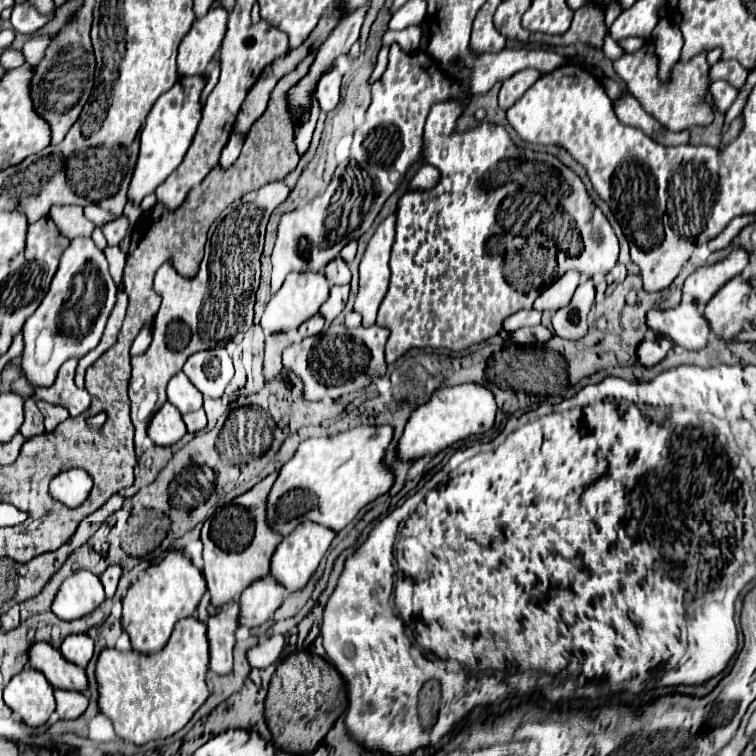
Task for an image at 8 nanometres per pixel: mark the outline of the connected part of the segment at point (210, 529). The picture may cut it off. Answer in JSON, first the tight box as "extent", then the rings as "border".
{"extent":[201,472,283,608],"border":[[[277,472],[269,474],[265,480],[255,484],[245,494],[233,498],[233,502],[227,502],[211,514],[201,530],[203,540],[203,576],[207,580],[207,588],[211,594],[211,604],[215,608],[221,608],[229,602],[233,602],[245,588],[249,588],[257,578],[263,578],[269,574],[269,560],[277,548],[277,544],[283,540],[279,534],[269,530],[265,522],[265,504],[267,494],[277,478]]]}

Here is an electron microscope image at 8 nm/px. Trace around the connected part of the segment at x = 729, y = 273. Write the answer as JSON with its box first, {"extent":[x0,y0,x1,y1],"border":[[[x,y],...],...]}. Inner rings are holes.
{"extent":[683,248,747,306],"border":[[[737,248],[725,258],[723,262],[711,264],[711,266],[701,266],[697,268],[683,284],[683,296],[693,298],[693,302],[705,306],[721,286],[725,286],[731,278],[739,276],[745,266],[747,266],[747,252]]]}

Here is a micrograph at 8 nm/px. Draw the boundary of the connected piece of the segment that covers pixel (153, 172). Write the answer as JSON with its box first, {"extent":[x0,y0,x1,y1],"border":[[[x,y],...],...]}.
{"extent":[127,76,205,206],"border":[[[203,76],[179,78],[177,84],[169,92],[159,96],[159,100],[155,102],[153,110],[149,112],[145,128],[143,128],[143,134],[141,134],[139,158],[137,158],[135,172],[133,172],[129,190],[127,190],[127,200],[133,206],[139,206],[145,196],[153,194],[155,188],[161,182],[165,182],[165,178],[181,164],[181,160],[183,160],[193,136],[195,136],[199,120],[201,120],[199,96],[201,96],[203,86],[205,86]]]}

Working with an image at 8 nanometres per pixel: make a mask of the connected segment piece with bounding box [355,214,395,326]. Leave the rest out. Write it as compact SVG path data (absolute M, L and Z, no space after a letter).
M395 214L387 216L375 230L359 264L359 292L355 312L363 316L363 326L373 326L377 310L389 290L389 254L395 236Z

